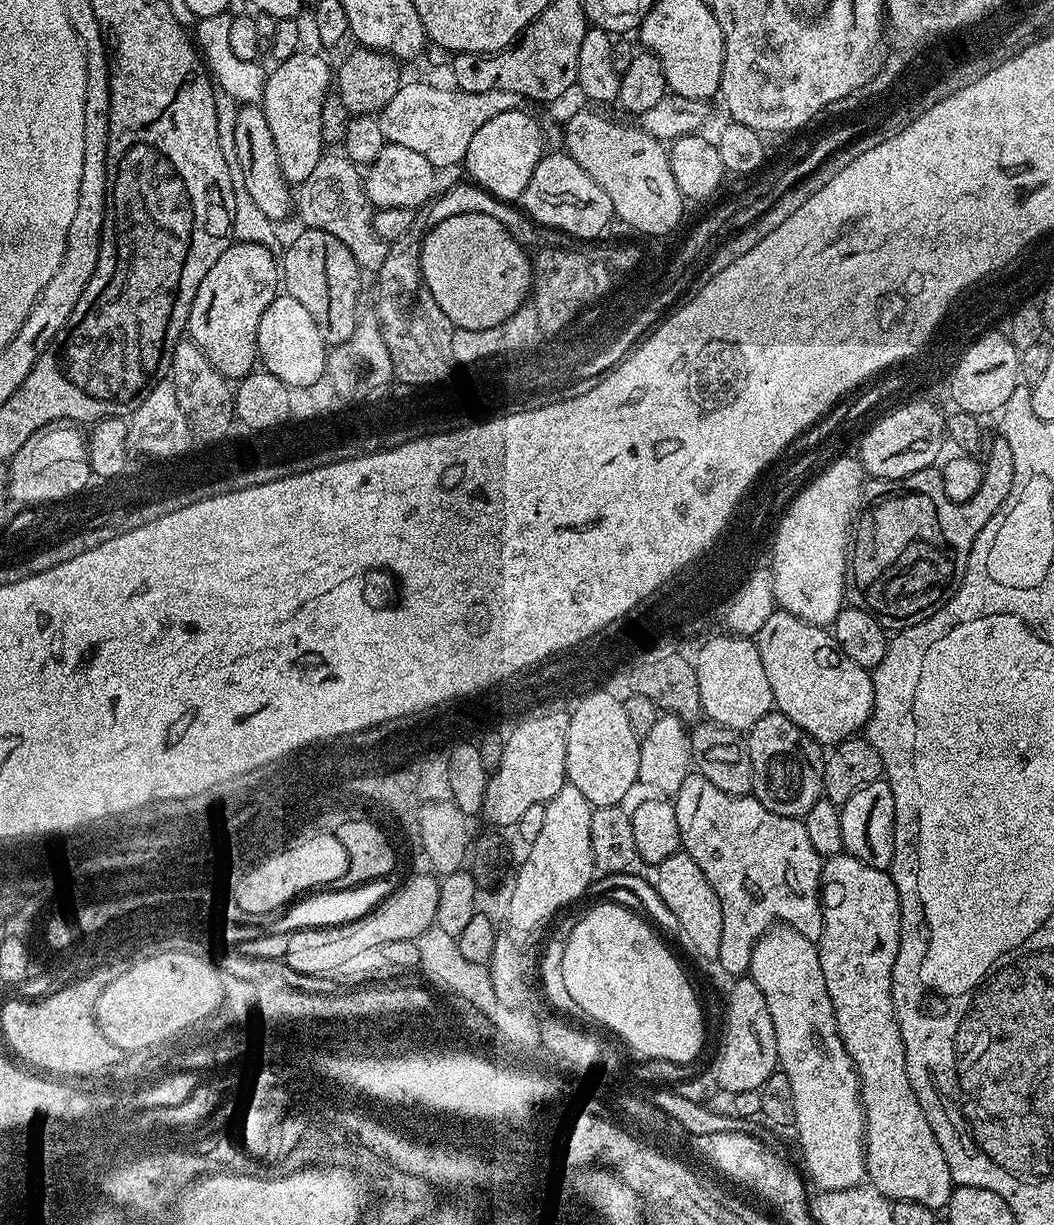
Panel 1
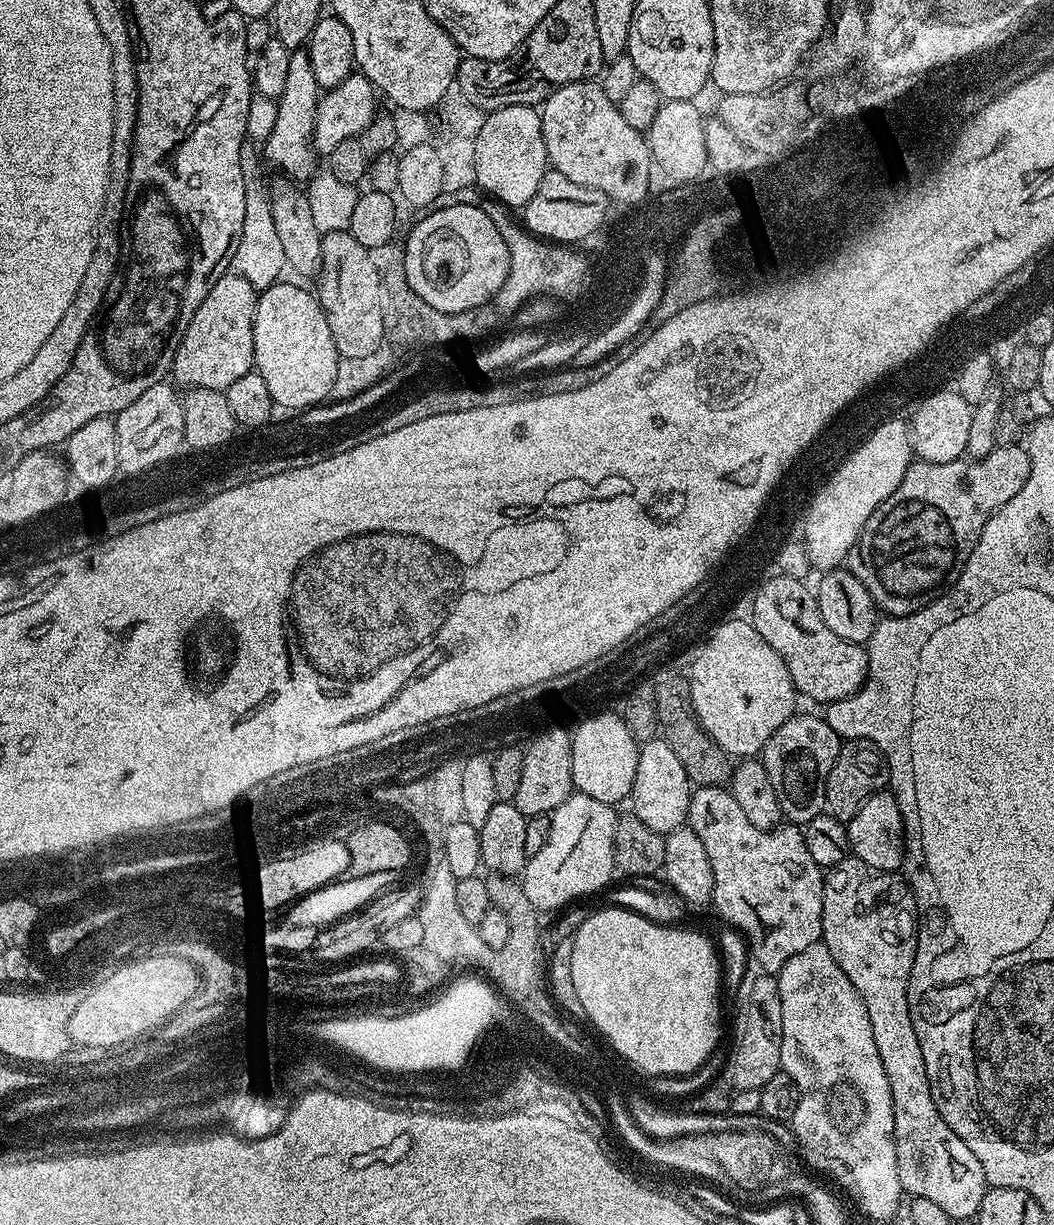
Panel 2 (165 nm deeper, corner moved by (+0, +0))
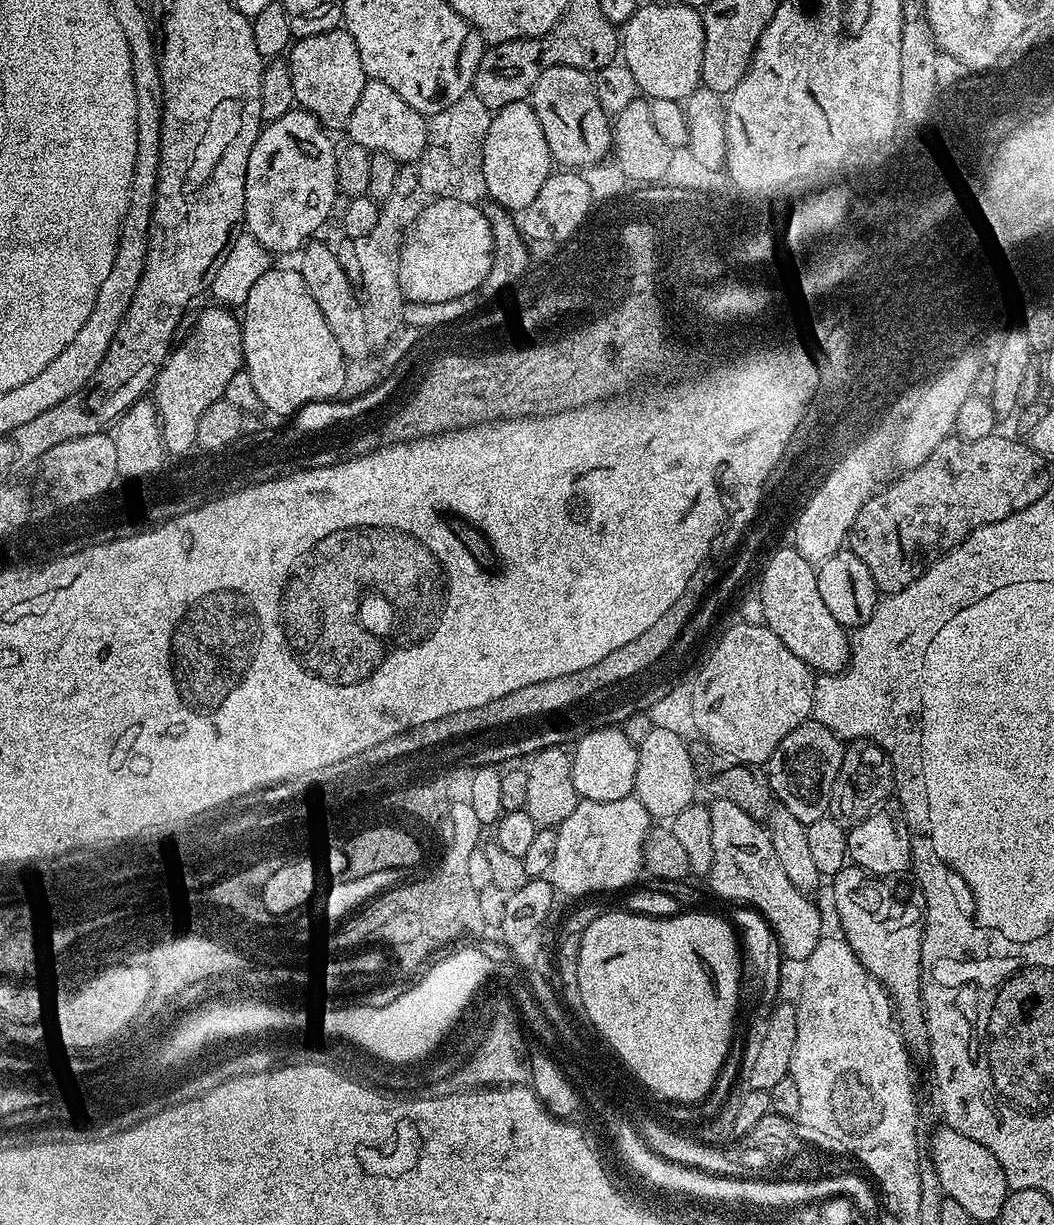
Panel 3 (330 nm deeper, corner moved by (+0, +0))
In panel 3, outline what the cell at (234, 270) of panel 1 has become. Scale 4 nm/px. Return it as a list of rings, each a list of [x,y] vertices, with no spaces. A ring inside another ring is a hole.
[[[213,307],[197,318],[196,329],[185,338],[184,345],[173,347],[154,381],[154,400],[164,413],[165,440],[176,452],[188,447],[200,411],[223,400],[230,378],[244,368],[244,329],[237,313],[231,307]]]

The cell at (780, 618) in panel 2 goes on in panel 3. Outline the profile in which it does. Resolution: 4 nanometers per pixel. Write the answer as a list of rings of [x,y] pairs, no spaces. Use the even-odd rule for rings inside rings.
[[[780,552],[776,560],[772,560],[772,568],[768,568],[768,576],[760,579],[760,608],[764,611],[763,623],[782,642],[786,642],[786,650],[790,654],[798,654],[802,662],[806,662],[813,673],[835,674],[848,667],[850,655],[850,636],[826,610],[826,602],[822,602],[822,594],[818,594],[818,578],[816,568],[798,553]]]

